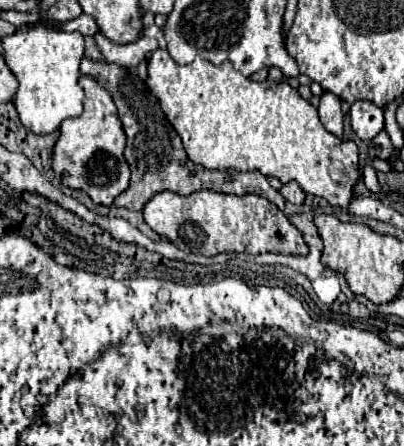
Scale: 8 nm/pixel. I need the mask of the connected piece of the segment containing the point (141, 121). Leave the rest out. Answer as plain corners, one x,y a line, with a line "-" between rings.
83,59
81,61
81,73
97,79
97,83
101,83
111,93
111,97
113,97
113,101
119,109
119,119
123,123
123,131
127,135
125,159
131,167
131,183
129,183
129,189
123,191
113,201
115,207
141,211
145,207
145,203
159,191
173,191
173,193
179,193
179,195
191,195
195,191
211,189
211,191
217,191
217,193
231,193
231,195
255,193
255,195
269,199
279,209
283,209
285,199
281,197
281,193
277,189
273,189
269,185
267,177
261,175
259,171
247,171
247,173
241,173
241,171
235,171
235,169
209,171
209,169
193,163
187,157
179,135
175,133
175,129
165,119
157,99
149,93
149,89
145,87
145,81
141,81
139,77
133,75
133,71
129,71
129,69
125,69
117,63
107,63
107,61
97,63
97,61
91,61
91,59

